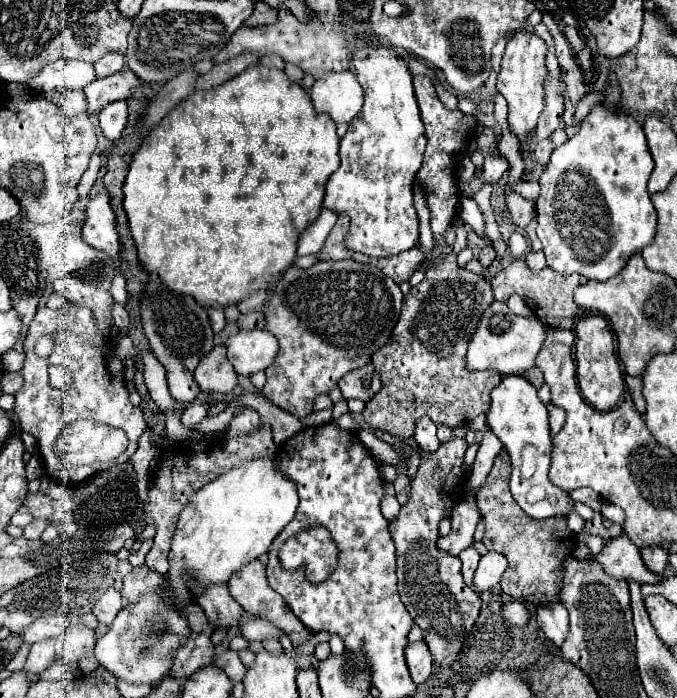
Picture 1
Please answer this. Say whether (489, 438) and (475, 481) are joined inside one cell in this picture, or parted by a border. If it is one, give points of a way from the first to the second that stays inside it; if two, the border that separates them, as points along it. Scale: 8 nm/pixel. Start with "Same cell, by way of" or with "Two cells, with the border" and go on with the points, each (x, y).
Same cell, by way of (478, 477)

